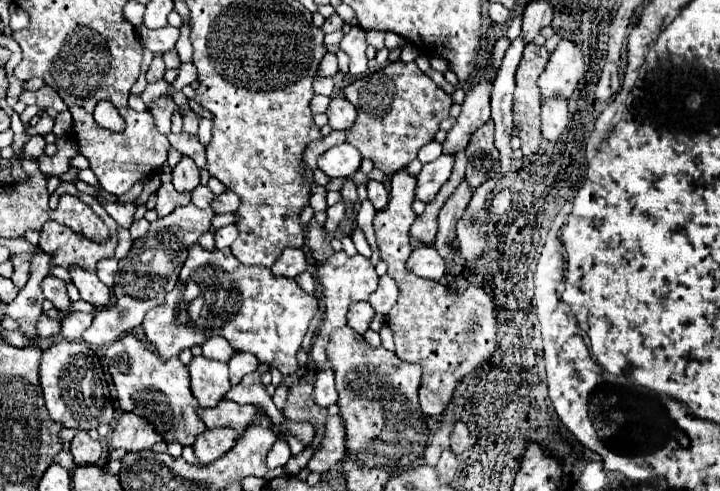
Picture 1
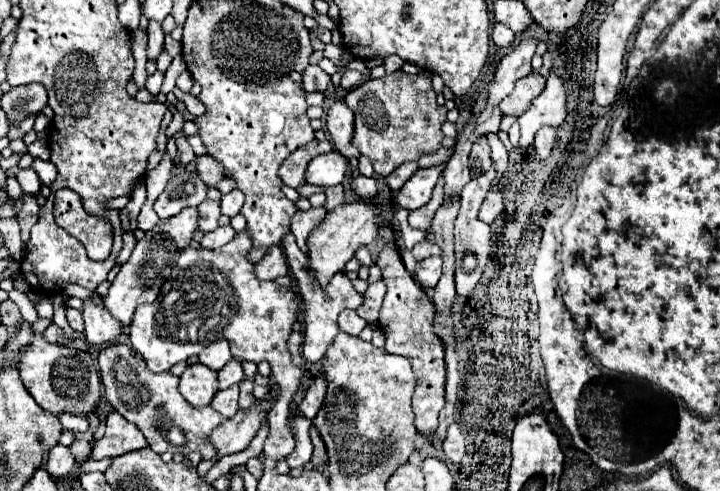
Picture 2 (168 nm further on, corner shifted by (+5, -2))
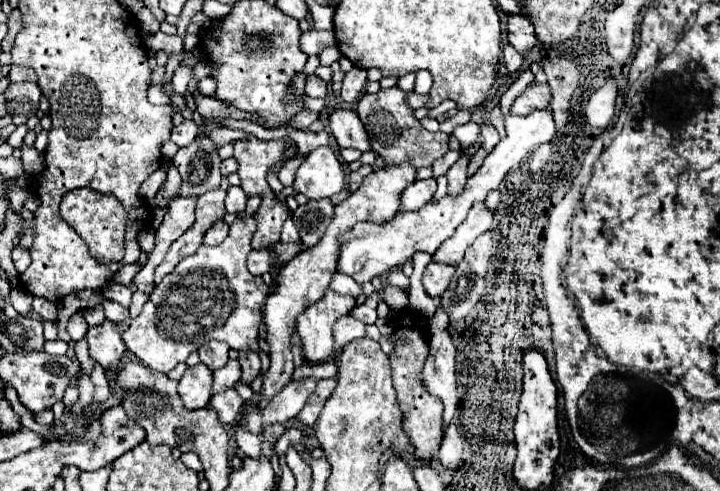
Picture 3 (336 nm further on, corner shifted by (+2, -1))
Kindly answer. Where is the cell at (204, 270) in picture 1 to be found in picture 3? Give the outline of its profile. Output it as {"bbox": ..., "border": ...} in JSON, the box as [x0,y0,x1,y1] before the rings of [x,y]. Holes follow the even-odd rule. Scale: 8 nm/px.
{"bbox":[123,215,269,373],"border":[[[255,215],[239,217],[229,225],[227,239],[217,247],[201,245],[193,255],[185,257],[169,277],[165,277],[155,291],[151,293],[149,301],[145,303],[139,317],[135,317],[129,329],[123,333],[123,343],[127,351],[131,351],[143,365],[151,367],[153,371],[167,373],[179,361],[185,361],[193,351],[201,347],[201,343],[217,339],[225,341],[231,349],[253,349],[259,351],[259,325],[263,319],[263,305],[269,295],[269,285],[261,277],[253,277],[247,271],[247,253],[251,251],[251,237],[255,233]]]}

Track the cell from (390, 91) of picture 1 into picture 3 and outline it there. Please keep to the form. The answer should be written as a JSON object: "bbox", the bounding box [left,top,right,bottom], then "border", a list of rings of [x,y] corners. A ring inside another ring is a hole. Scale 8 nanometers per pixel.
{"bbox":[357,87,449,167],"border":[[[399,87],[381,89],[377,95],[363,95],[357,101],[357,115],[365,123],[365,129],[371,137],[373,153],[383,157],[387,165],[411,161],[413,167],[429,167],[435,159],[449,151],[445,133],[429,133],[421,127],[421,123],[413,117],[413,109],[405,105],[405,93]]]}

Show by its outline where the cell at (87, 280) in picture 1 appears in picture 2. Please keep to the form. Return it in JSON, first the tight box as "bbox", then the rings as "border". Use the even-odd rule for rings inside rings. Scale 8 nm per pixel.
{"bbox":[84,292,124,346],"border":[[[92,292],[90,300],[84,300],[84,324],[86,324],[86,340],[94,346],[106,346],[118,340],[118,336],[124,332],[116,318],[110,316],[106,306],[102,304],[102,296],[98,292]]]}

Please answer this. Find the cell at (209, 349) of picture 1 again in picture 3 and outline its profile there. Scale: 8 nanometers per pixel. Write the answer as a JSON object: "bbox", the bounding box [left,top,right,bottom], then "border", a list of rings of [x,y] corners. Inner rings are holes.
{"bbox":[197,341,229,371],"border":[[[221,341],[203,343],[197,353],[201,357],[201,363],[205,363],[211,371],[215,371],[219,367],[225,367],[225,363],[229,361],[229,357],[227,357],[229,345],[227,343],[221,343]]]}

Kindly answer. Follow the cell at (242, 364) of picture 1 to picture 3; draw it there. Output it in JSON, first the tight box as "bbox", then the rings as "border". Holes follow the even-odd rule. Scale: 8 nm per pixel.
{"bbox":[213,361,241,393],"border":[[[229,361],[225,367],[213,371],[213,393],[221,393],[231,389],[241,379],[241,367],[237,361]]]}

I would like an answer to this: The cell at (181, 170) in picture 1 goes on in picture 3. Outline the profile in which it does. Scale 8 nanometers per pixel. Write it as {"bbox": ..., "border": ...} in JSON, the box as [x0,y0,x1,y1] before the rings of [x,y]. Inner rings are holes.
{"bbox":[171,119,199,147],"border":[[[183,119],[181,125],[175,125],[173,127],[173,133],[171,133],[171,141],[175,141],[179,147],[187,147],[187,143],[193,143],[195,137],[199,133],[199,127],[193,119]]]}

